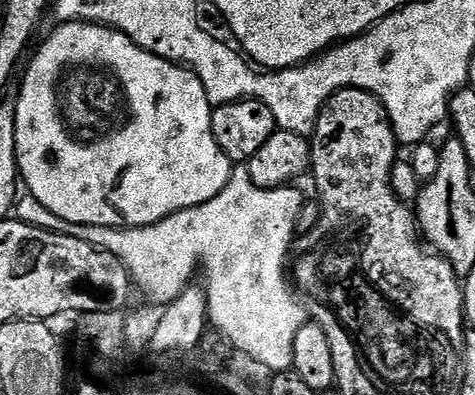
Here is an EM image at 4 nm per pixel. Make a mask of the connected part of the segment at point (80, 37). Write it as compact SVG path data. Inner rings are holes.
M65 22L55 27L57 30L40 46L40 51L32 58L24 83L16 97L16 159L20 177L27 193L37 198L54 216L70 220L79 226L149 226L186 208L201 206L206 200L218 196L222 188L232 178L234 163L226 157L222 148L214 140L211 121L199 122L196 110L207 111L210 103L208 94L191 70L175 62L159 58L141 46L135 46L120 30L99 26L97 22Z

